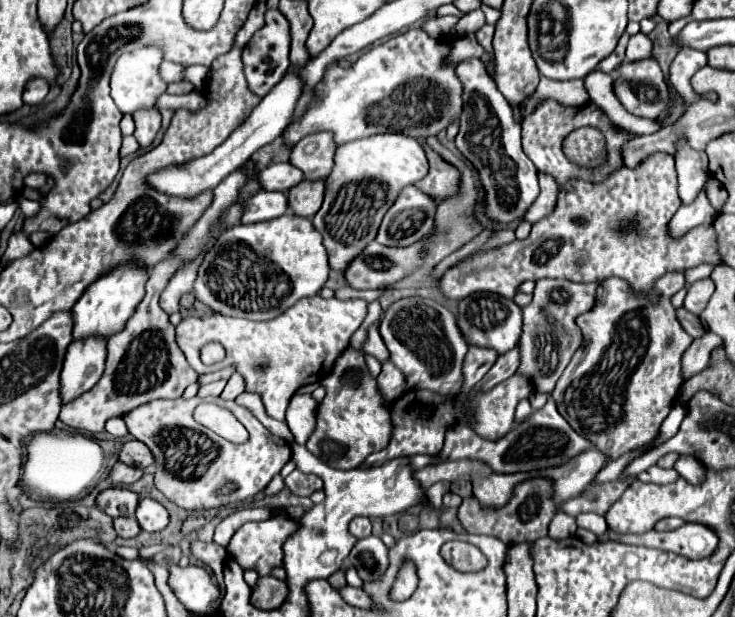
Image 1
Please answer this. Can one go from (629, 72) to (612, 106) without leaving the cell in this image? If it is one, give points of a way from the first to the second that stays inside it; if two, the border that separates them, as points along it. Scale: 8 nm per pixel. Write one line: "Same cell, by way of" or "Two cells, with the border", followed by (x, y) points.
Two cells, with the border (614, 75), (614, 91), (620, 103), (636, 117), (651, 119), (652, 121), (657, 120)

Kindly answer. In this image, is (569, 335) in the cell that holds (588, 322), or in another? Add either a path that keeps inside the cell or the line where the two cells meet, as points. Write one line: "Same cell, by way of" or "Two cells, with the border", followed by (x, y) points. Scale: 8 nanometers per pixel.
Two cells, with the border (573, 355), (578, 350), (578, 347), (581, 347), (582, 338), (582, 332), (576, 325), (575, 320), (582, 313), (587, 313), (594, 304)

